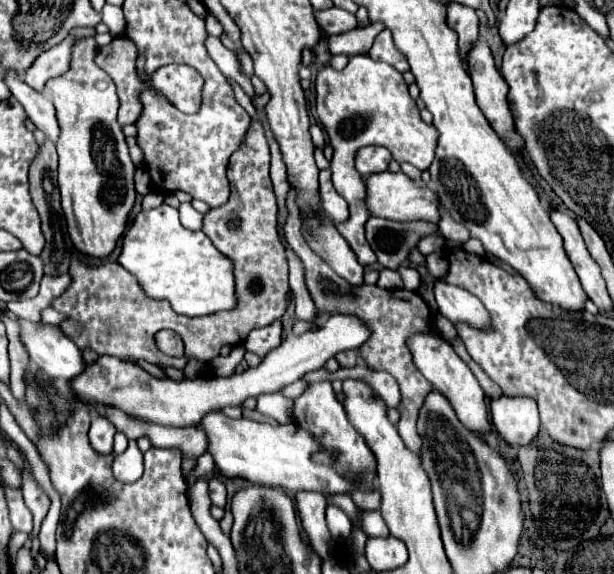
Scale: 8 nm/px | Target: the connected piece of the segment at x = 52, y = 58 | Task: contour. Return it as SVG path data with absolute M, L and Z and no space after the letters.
M79 27L79 29L73 29L71 35L55 45L53 49L49 51L43 51L35 61L33 65L25 71L23 75L23 81L27 81L29 85L33 85L33 89L41 89L45 87L45 81L49 77L57 77L61 73L65 73L65 69L69 69L69 61L71 61L71 43L73 39L79 39L79 37L95 36L96 30L93 27L85 29L85 27Z

